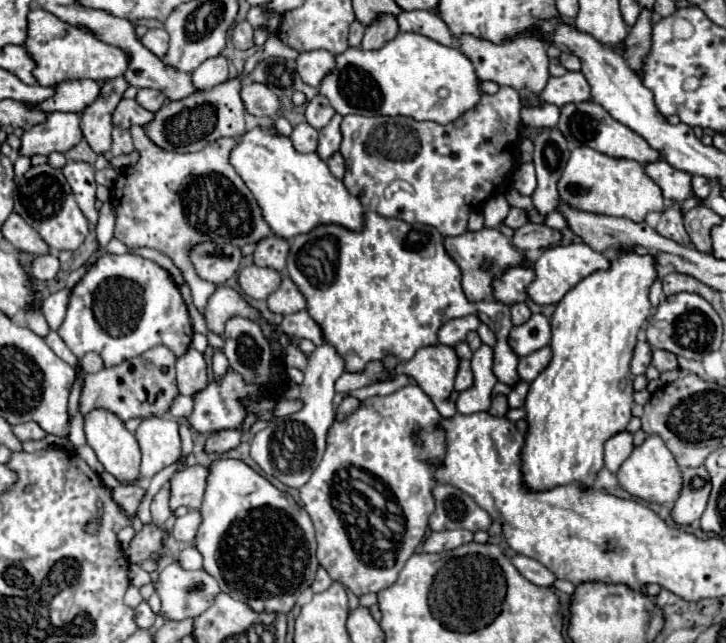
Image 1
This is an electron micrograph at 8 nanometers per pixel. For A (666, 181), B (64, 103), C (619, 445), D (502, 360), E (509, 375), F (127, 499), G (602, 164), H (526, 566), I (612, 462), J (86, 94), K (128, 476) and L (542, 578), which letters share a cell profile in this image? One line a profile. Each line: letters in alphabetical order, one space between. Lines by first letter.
A
B J
C I
D E
F
G
H L
K

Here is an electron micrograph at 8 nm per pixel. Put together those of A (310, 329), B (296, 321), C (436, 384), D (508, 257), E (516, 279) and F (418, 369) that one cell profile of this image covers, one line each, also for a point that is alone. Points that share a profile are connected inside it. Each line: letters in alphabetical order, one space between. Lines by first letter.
A B
C F
D
E

